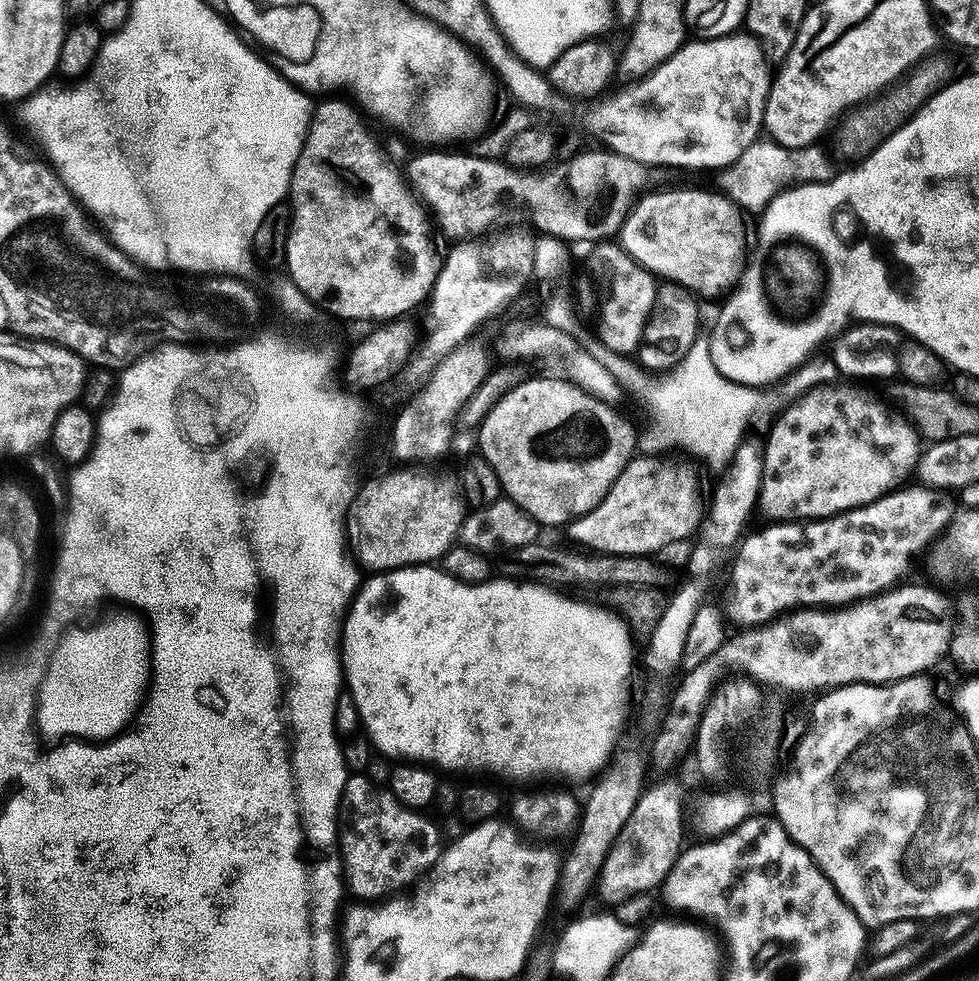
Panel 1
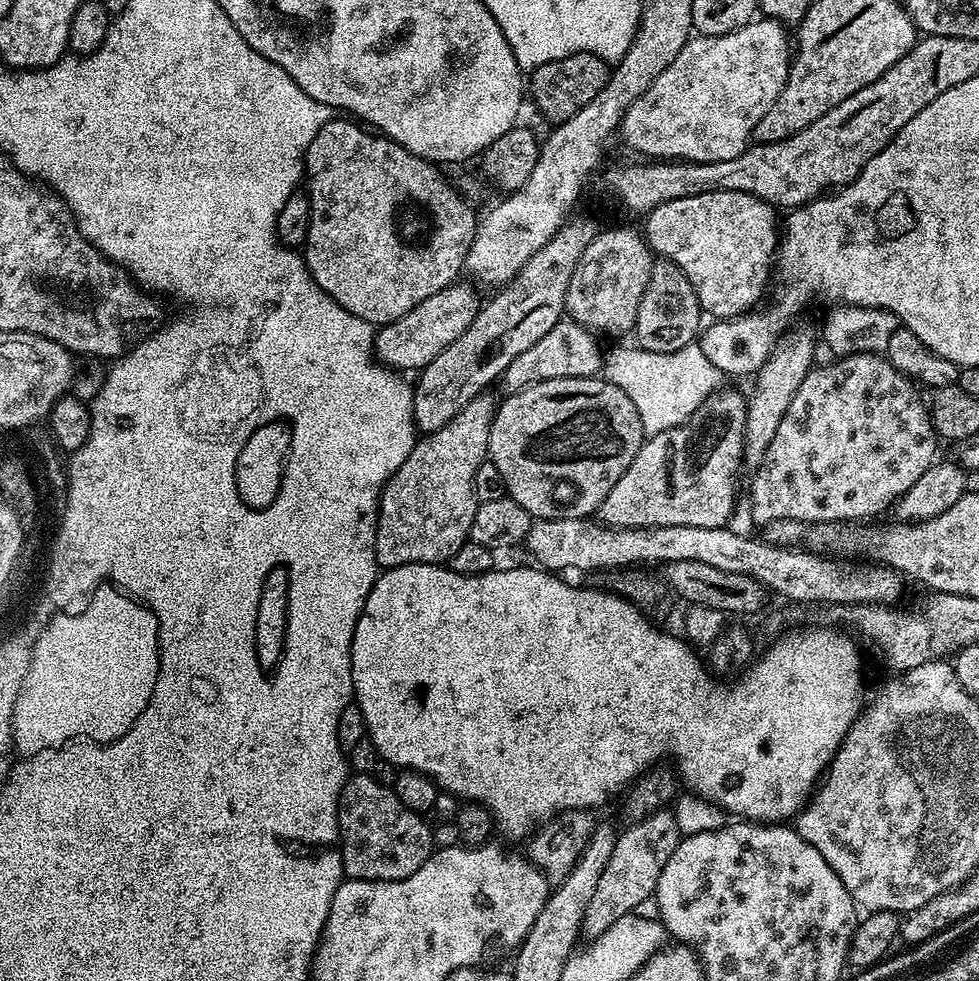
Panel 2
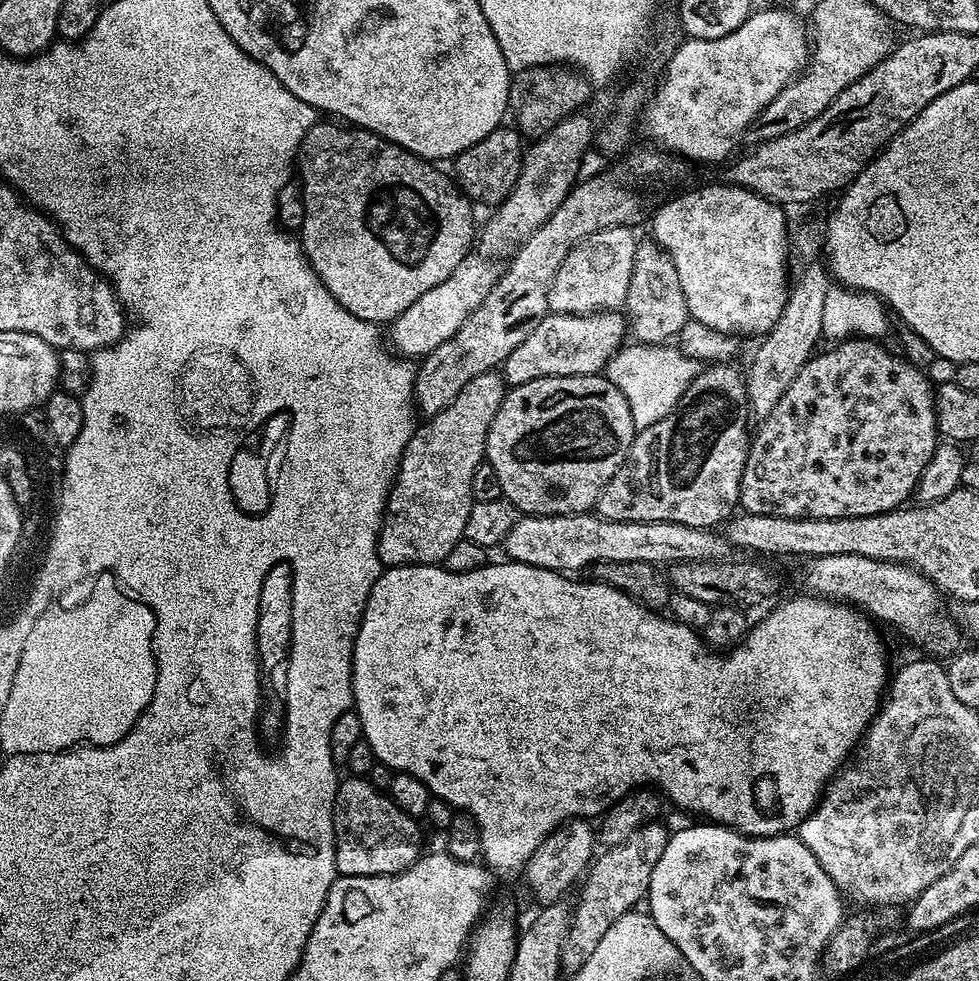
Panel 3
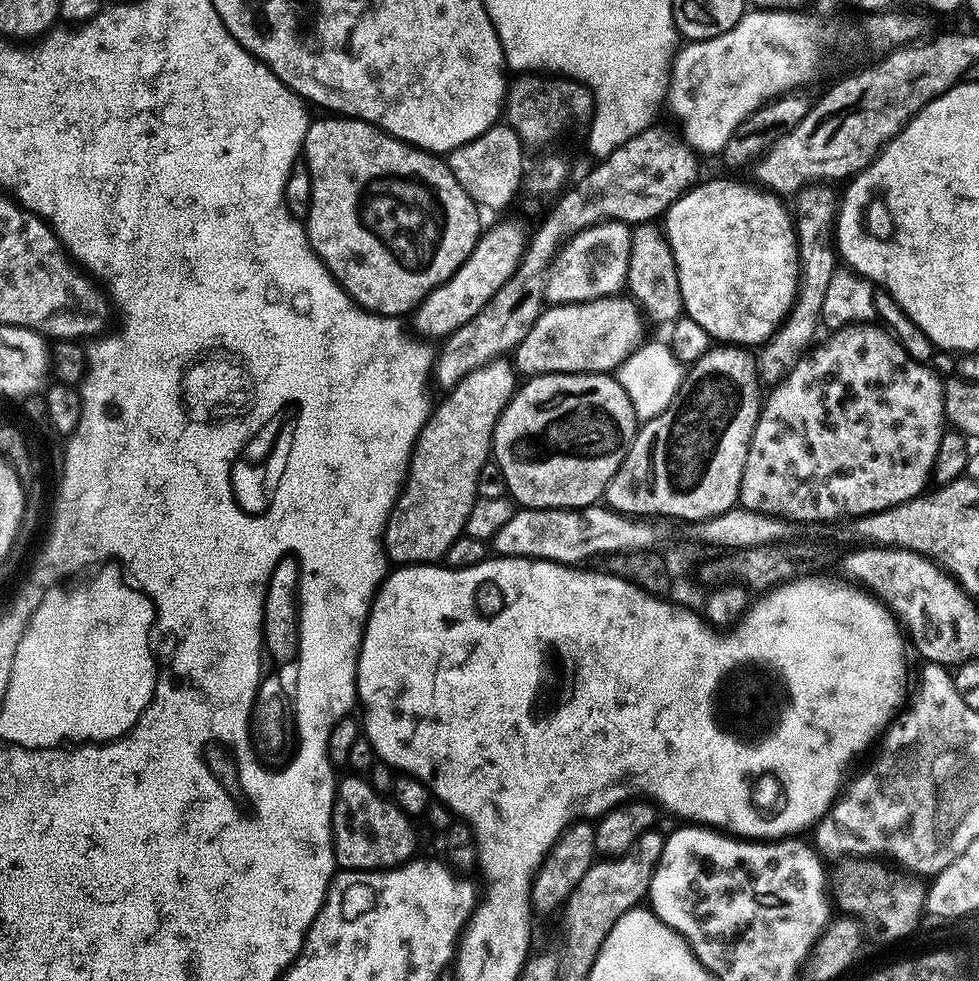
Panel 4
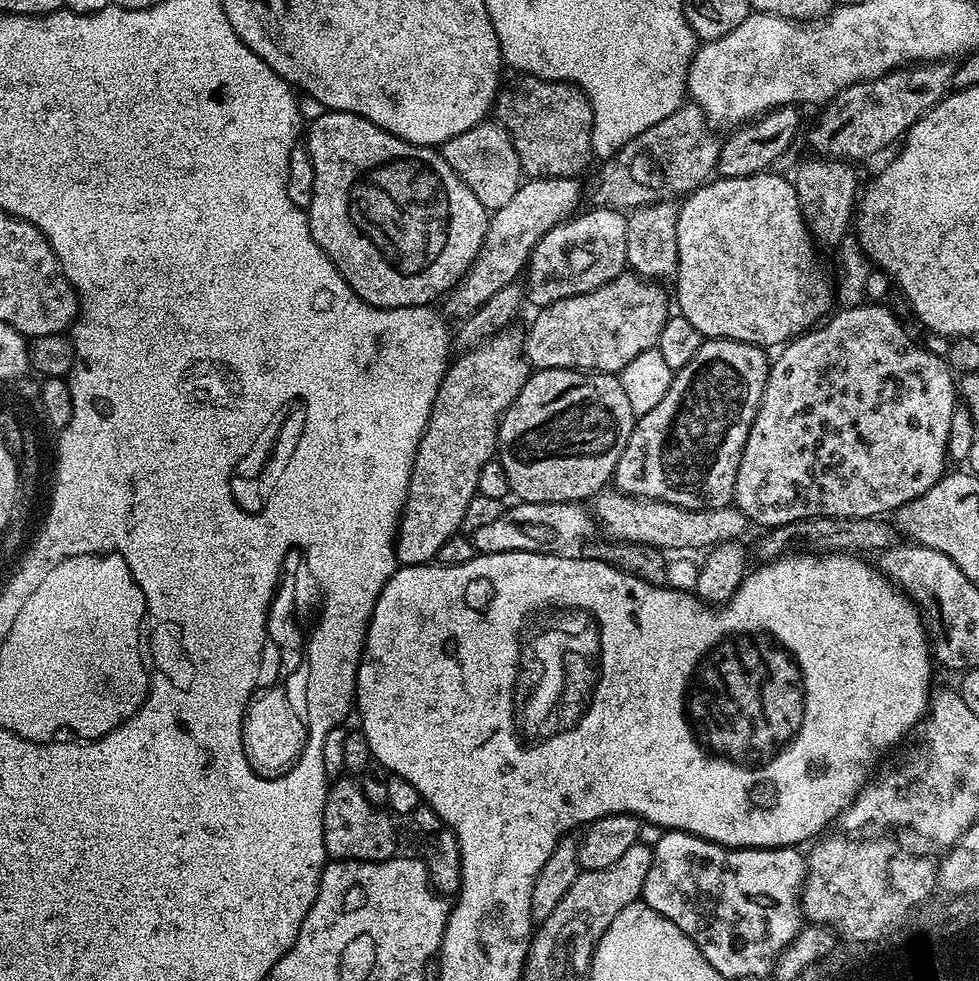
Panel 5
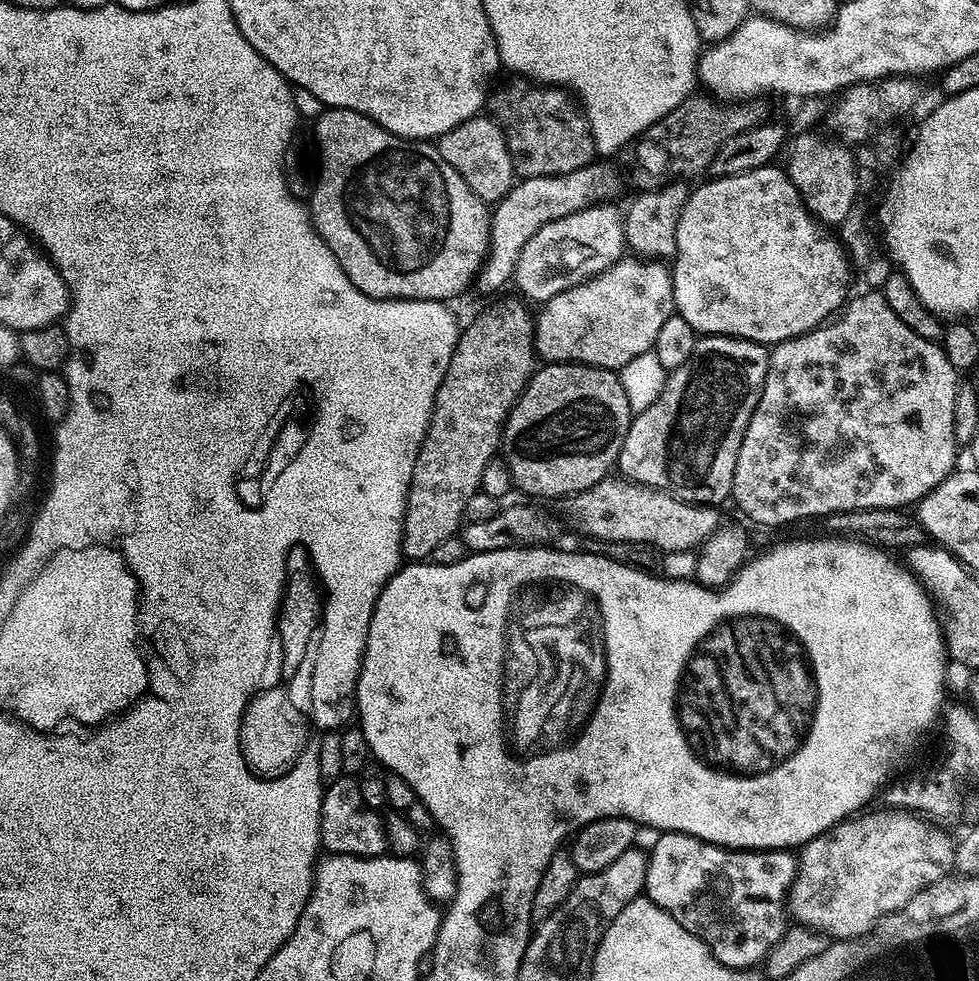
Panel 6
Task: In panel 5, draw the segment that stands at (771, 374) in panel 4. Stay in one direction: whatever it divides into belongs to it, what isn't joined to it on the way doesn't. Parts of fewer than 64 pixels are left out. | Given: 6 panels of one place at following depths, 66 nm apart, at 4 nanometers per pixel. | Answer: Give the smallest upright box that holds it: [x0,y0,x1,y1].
[792,158,858,248]

